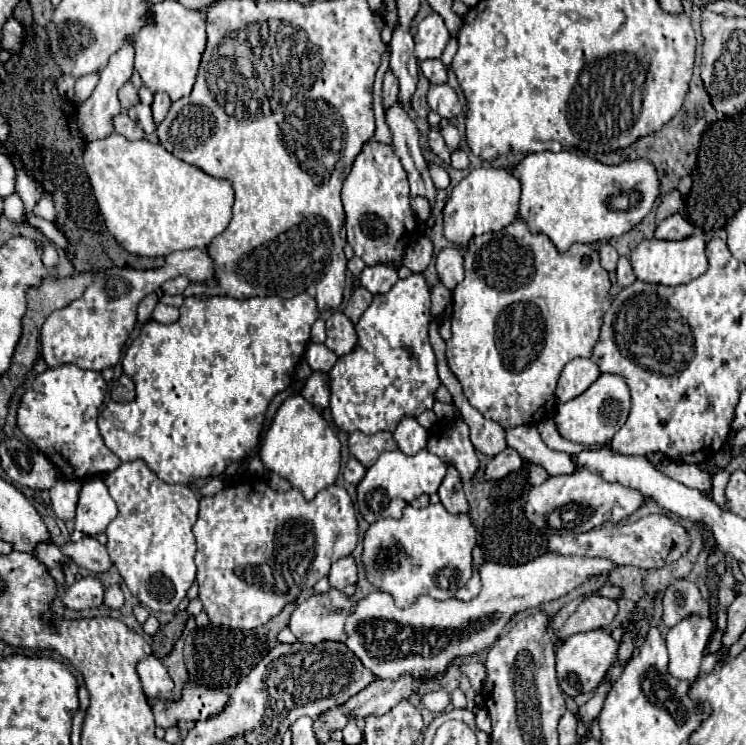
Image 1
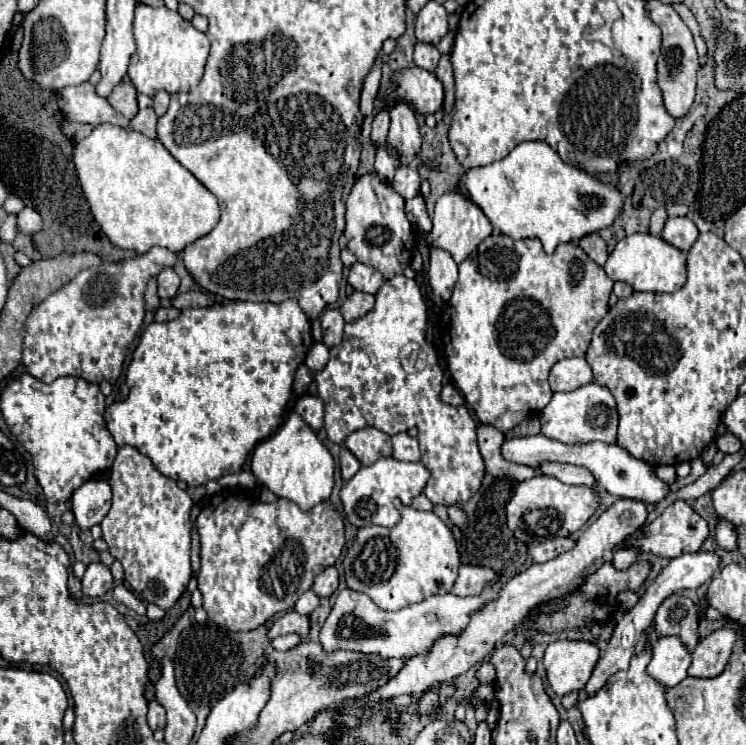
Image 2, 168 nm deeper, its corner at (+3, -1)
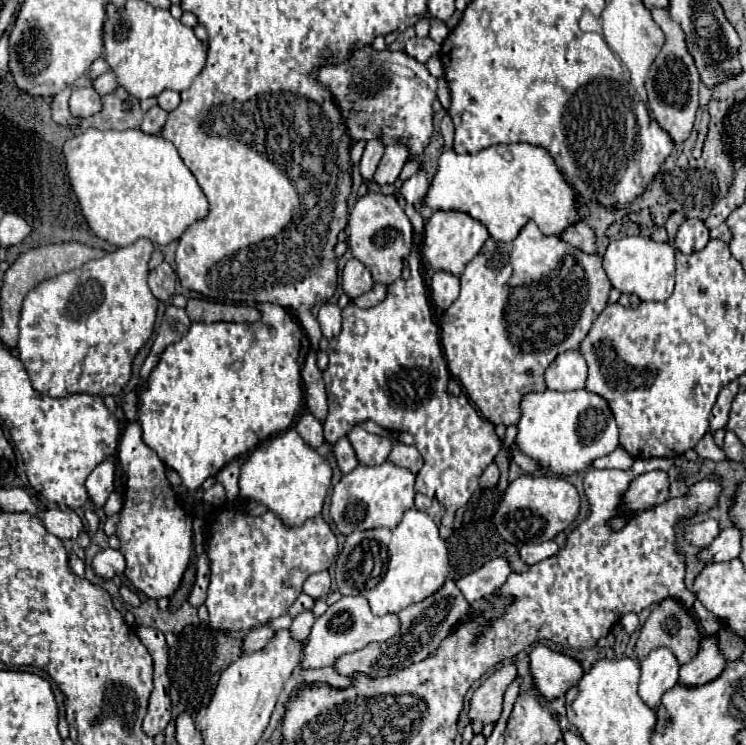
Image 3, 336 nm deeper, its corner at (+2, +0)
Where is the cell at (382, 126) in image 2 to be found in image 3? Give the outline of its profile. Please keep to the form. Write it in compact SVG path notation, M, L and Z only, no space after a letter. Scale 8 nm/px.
M369 141L365 145L365 151L363 151L363 157L359 163L359 171L365 181L371 181L377 165L379 165L381 155L383 155L383 145L379 145L379 141Z

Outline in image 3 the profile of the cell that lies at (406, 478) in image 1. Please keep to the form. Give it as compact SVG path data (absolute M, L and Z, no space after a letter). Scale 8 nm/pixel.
M389 461L381 465L357 465L351 473L343 475L343 479L333 487L331 495L331 519L337 525L339 533L351 535L353 531L365 531L365 529L377 529L387 527L393 529L403 513L413 507L415 499L415 475L409 469L397 467Z

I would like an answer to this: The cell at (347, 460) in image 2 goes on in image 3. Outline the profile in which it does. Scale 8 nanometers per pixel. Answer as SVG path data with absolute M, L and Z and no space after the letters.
M341 437L335 443L335 459L337 459L337 465L339 465L339 469L343 473L351 473L359 465L359 461L355 457L355 451L353 451L353 447L351 447L347 437Z

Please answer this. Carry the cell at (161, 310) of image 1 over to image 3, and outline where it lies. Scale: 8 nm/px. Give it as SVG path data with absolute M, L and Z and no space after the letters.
M169 305L165 315L163 315L163 321L161 321L157 339L155 339L155 343L151 347L151 353L145 359L143 367L141 367L141 381L139 381L141 387L147 383L147 377L153 371L153 367L159 363L159 355L165 351L165 347L171 345L171 343L181 341L183 335L189 331L189 327L191 327L191 319L187 317L185 309L177 309L177 307Z

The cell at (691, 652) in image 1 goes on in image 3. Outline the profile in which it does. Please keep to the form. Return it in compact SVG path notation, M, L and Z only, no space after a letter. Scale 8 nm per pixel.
M653 649L641 661L639 697L651 709L659 707L659 699L677 683L679 663L669 649Z

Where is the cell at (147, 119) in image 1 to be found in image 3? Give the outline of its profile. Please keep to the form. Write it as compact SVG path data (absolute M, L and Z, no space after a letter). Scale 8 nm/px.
M159 105L157 107L151 107L147 113L145 113L145 119L143 119L143 123L141 123L141 131L143 133L149 133L149 135L157 135L157 133L161 133L161 129L163 129L163 125L165 125L165 121L167 121L167 111L165 109L161 109Z

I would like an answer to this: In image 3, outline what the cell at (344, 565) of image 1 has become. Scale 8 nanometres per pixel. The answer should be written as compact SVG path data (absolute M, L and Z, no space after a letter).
M329 571L315 573L315 575L307 577L305 583L303 583L303 593L311 595L313 599L327 597L329 591L331 591L331 575L329 575Z

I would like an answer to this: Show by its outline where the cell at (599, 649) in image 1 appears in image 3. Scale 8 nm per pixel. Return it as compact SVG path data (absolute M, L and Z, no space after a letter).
M535 645L529 653L529 671L533 677L533 687L547 701L567 693L567 689L583 677L583 669L575 659L555 653L545 645Z

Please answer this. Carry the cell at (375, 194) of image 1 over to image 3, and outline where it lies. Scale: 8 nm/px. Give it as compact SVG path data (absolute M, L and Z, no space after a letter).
M367 193L355 203L349 215L349 235L347 235L351 253L359 259L373 275L373 281L391 285L401 277L407 255L413 245L413 227L399 203L383 193Z

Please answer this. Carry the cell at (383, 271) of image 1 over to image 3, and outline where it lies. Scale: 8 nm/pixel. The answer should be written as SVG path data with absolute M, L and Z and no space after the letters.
M349 259L343 269L343 291L349 295L349 299L367 293L371 287L373 287L373 279L369 269L361 261Z

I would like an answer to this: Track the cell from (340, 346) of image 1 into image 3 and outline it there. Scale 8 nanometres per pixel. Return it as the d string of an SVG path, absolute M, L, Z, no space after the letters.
M323 303L317 313L317 321L321 325L321 333L327 339L333 339L341 333L341 309L337 305Z

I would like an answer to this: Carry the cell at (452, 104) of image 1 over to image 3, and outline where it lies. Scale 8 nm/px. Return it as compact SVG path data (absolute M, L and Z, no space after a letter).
M371 45L353 49L341 63L323 63L317 69L317 81L331 93L345 121L351 141L379 139L383 145L405 143L409 161L423 155L433 135L433 101L437 97L437 79L427 67L405 51L375 51Z

